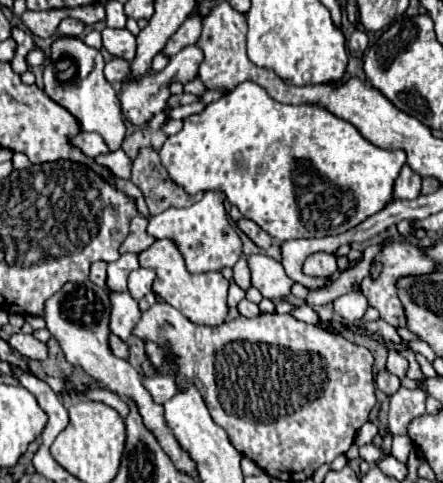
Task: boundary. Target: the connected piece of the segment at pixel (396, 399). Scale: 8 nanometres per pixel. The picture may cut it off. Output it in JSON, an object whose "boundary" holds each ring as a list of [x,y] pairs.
{"boundary":[[[400,388],[390,398],[390,432],[392,434],[406,434],[406,426],[412,418],[422,416],[426,412],[426,394],[422,390]]]}

